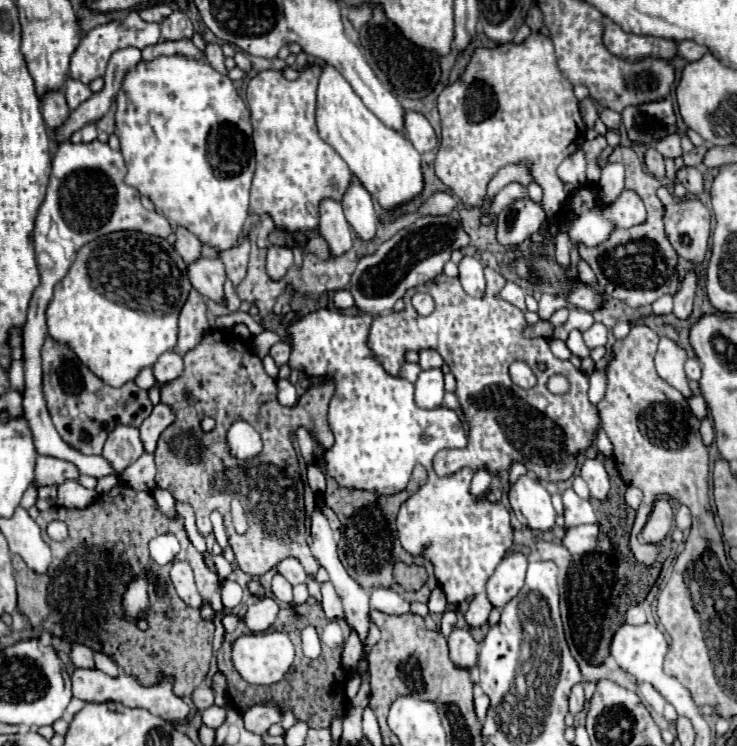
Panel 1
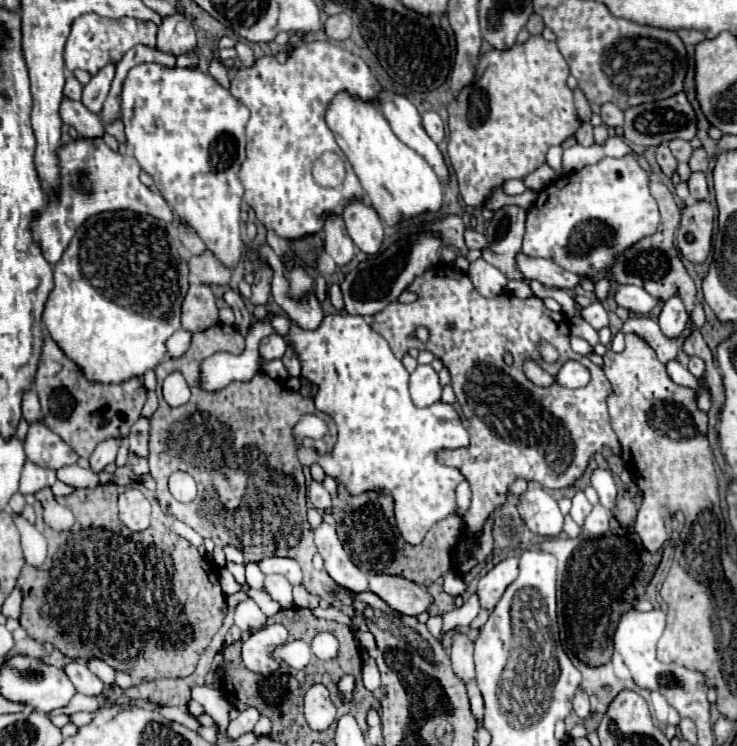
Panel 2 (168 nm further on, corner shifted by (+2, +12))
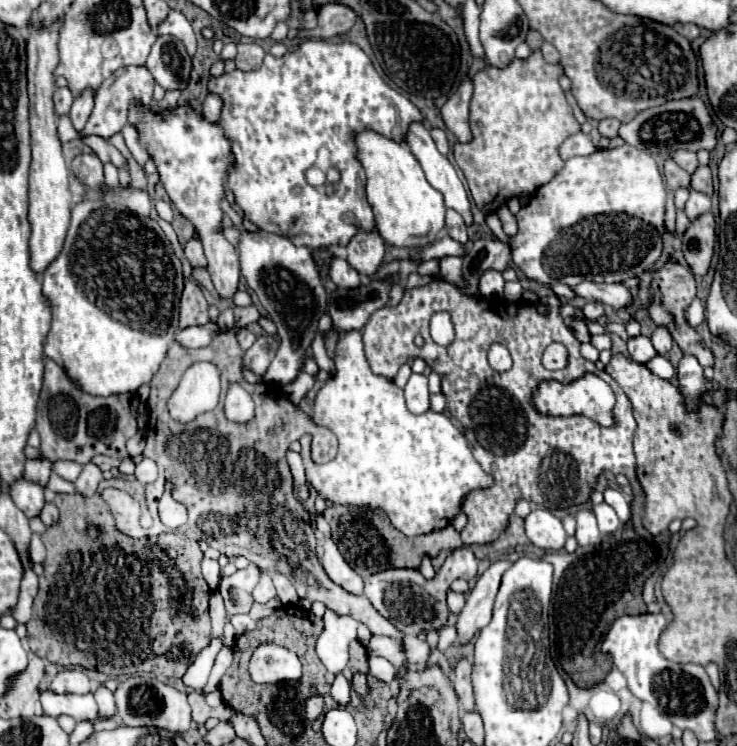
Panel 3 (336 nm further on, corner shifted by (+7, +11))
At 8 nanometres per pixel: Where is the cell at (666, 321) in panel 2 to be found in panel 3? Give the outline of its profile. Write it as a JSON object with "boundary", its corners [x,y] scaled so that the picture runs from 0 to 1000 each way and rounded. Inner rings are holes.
{"boundary":[[[891,438],[883,449],[883,460],[891,468],[891,473],[902,476],[913,462],[913,449],[908,446],[908,438]]]}

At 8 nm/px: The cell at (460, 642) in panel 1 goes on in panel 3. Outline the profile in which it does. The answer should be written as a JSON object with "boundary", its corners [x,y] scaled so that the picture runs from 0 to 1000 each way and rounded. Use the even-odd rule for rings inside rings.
{"boundary":[[[626,881],[615,897],[615,918],[620,926],[620,934],[626,940],[626,948],[631,953],[645,950],[642,940],[642,924],[639,924],[639,886],[634,881]]]}

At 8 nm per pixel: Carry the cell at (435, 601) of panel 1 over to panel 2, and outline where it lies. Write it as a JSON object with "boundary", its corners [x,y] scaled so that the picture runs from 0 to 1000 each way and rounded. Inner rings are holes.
{"boundary":[[[608,767],[605,769],[605,775],[602,775],[602,791],[608,796],[624,799],[624,796],[632,794],[632,788],[635,788],[635,783],[630,780],[630,775],[624,769],[619,769],[619,767]]]}

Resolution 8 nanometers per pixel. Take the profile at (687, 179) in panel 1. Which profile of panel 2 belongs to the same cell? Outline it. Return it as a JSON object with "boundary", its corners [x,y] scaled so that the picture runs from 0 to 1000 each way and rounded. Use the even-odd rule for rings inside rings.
{"boundary":[[[942,231],[934,241],[934,252],[936,252],[936,263],[942,268],[958,268],[961,265],[961,247],[953,231]]]}

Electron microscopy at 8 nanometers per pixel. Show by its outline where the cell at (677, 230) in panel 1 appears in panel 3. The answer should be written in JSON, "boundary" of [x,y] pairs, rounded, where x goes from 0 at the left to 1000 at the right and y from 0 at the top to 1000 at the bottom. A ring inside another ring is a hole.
{"boundary":[[[954,286],[946,296],[938,296],[927,312],[927,345],[943,369],[957,369],[970,328],[970,294],[965,286]]]}

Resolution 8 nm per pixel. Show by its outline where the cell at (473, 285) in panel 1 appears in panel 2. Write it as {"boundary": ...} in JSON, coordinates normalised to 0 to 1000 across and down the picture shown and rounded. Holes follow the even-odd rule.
{"boundary":[[[649,346],[649,349],[643,349],[643,351],[638,354],[635,370],[638,370],[643,386],[646,386],[654,397],[659,397],[659,399],[673,399],[673,397],[689,391],[689,389],[687,389],[687,381],[689,381],[687,370],[684,370],[673,357],[662,354],[662,351],[654,349],[654,346]]]}

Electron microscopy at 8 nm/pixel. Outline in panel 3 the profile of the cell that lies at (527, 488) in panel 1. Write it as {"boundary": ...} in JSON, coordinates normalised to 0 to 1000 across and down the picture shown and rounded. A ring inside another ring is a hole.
{"boundary":[[[726,680],[712,693],[712,714],[726,733],[734,733],[739,739],[758,739],[767,733],[769,717],[761,704],[761,696],[753,693],[745,682]]]}

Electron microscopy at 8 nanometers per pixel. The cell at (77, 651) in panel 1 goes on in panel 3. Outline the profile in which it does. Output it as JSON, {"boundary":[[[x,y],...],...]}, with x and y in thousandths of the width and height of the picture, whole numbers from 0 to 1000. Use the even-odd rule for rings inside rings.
{"boundary":[[[134,916],[126,929],[129,929],[129,940],[132,940],[132,945],[134,945],[134,958],[137,958],[137,961],[151,961],[151,958],[156,958],[159,948],[156,948],[156,934],[153,934],[153,929],[151,929],[140,916]]]}

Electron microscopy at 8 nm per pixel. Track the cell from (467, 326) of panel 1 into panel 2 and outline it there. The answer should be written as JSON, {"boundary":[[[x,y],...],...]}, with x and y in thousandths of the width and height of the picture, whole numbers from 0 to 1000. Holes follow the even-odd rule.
{"boundary":[[[592,354],[567,370],[567,375],[556,381],[556,389],[567,394],[567,402],[559,408],[535,405],[524,410],[505,426],[505,442],[526,456],[540,480],[545,480],[556,464],[570,464],[597,480],[611,499],[619,536],[635,568],[638,601],[600,606],[597,617],[627,627],[638,649],[640,676],[630,692],[630,708],[638,718],[654,716],[659,697],[687,673],[697,643],[708,641],[714,646],[730,646],[741,657],[763,657],[792,635],[801,614],[817,601],[825,601],[833,611],[844,609],[822,544],[830,517],[814,491],[776,472],[773,432],[763,418],[744,416],[727,397],[708,402],[697,394],[681,394],[670,402],[659,402],[646,391],[632,367],[616,365],[602,354]],[[567,437],[583,442],[578,461],[559,450]],[[730,458],[749,461],[760,480],[749,488],[738,485]],[[684,472],[697,477],[695,491],[684,488]],[[714,480],[725,480],[749,504],[757,501],[768,483],[784,483],[801,496],[803,507],[792,520],[782,523],[754,512],[744,520],[730,520],[708,499]]]}

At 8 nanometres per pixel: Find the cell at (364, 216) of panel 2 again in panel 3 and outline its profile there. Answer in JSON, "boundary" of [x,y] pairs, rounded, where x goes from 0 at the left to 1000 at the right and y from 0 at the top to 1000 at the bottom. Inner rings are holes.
{"boundary":[[[512,310],[506,312],[484,312],[479,323],[471,328],[471,350],[493,369],[506,369],[522,339],[522,326]]]}

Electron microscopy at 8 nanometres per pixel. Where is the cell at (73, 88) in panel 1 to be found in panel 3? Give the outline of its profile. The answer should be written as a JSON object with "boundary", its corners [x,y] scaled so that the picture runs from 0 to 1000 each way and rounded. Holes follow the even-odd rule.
{"boundary":[[[80,117],[80,119],[75,122],[75,127],[72,127],[72,135],[75,135],[75,149],[77,149],[77,154],[88,154],[88,151],[94,151],[94,146],[96,146],[99,127],[96,127],[96,122],[94,122],[91,117]]]}

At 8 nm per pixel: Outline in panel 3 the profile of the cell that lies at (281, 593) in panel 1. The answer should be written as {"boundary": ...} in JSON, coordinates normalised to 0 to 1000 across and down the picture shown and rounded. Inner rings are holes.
{"boundary":[[[357,771],[354,779],[349,782],[346,792],[343,792],[343,803],[349,808],[362,808],[362,806],[368,806],[373,800],[376,800],[376,792],[373,792],[373,784],[370,784],[368,773],[365,771]]]}

